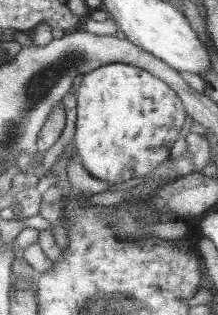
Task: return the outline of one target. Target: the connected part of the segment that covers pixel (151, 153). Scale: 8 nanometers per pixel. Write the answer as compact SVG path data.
M109 63L85 75L78 93L75 144L85 167L108 183L125 183L155 173L173 153L187 125L187 108L179 92L146 69Z

